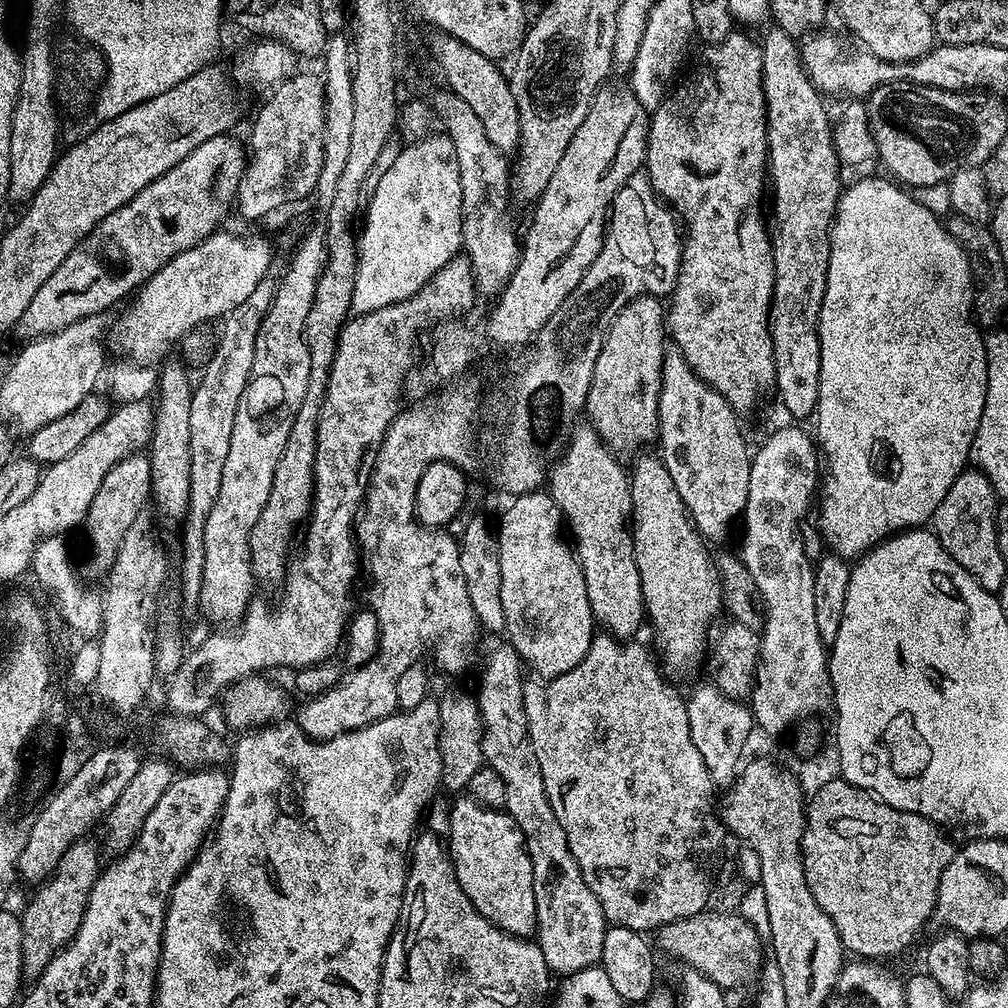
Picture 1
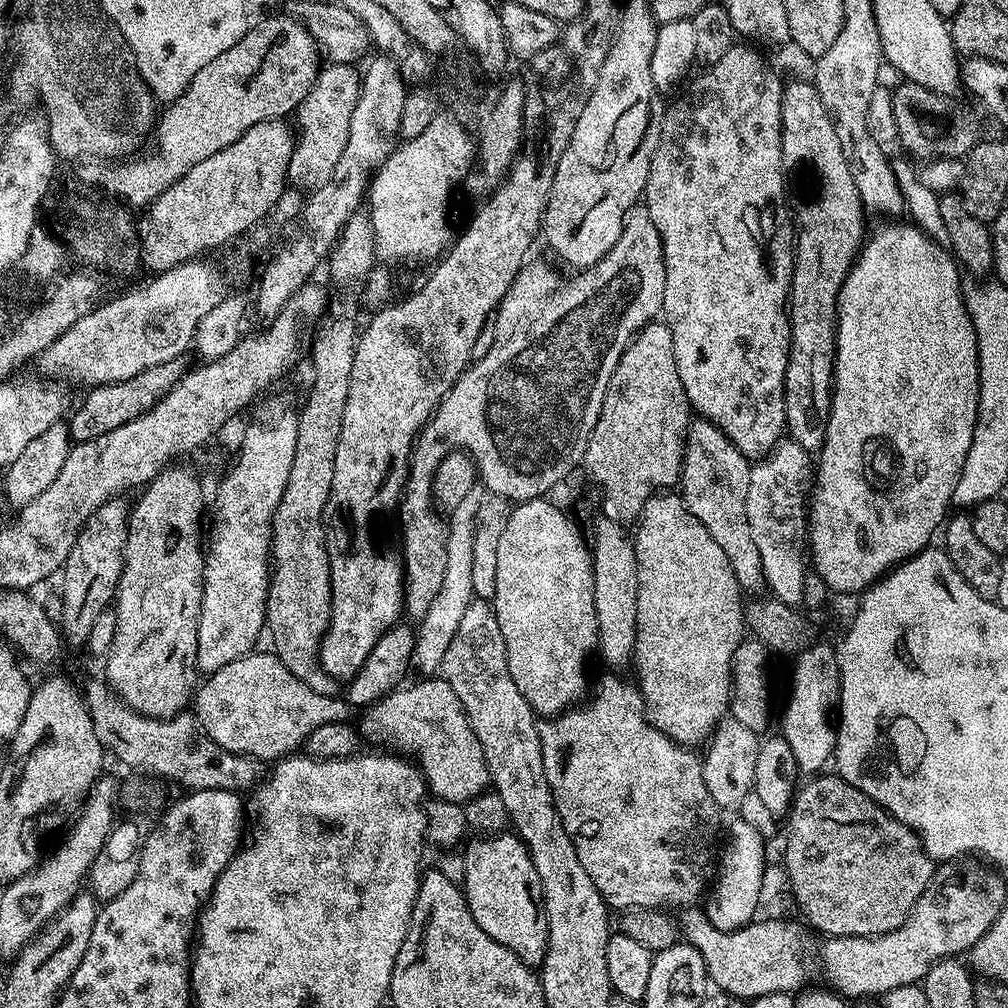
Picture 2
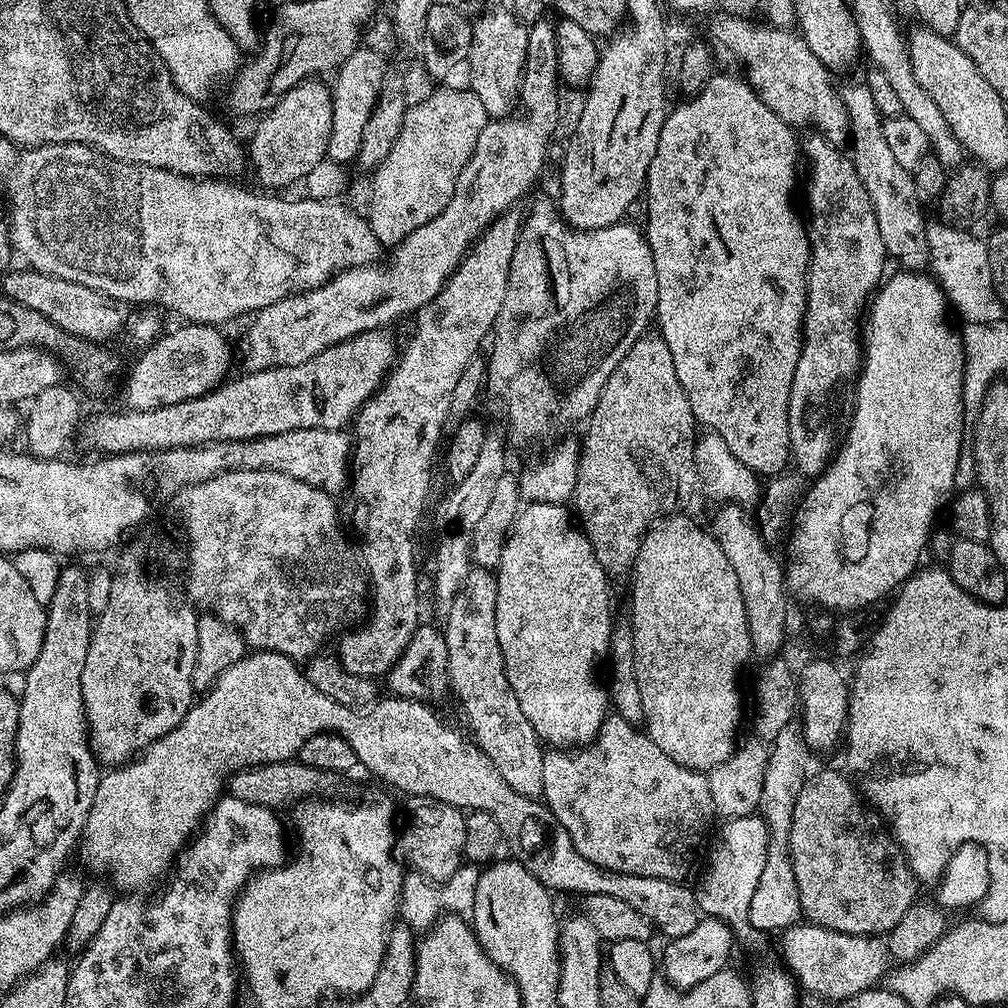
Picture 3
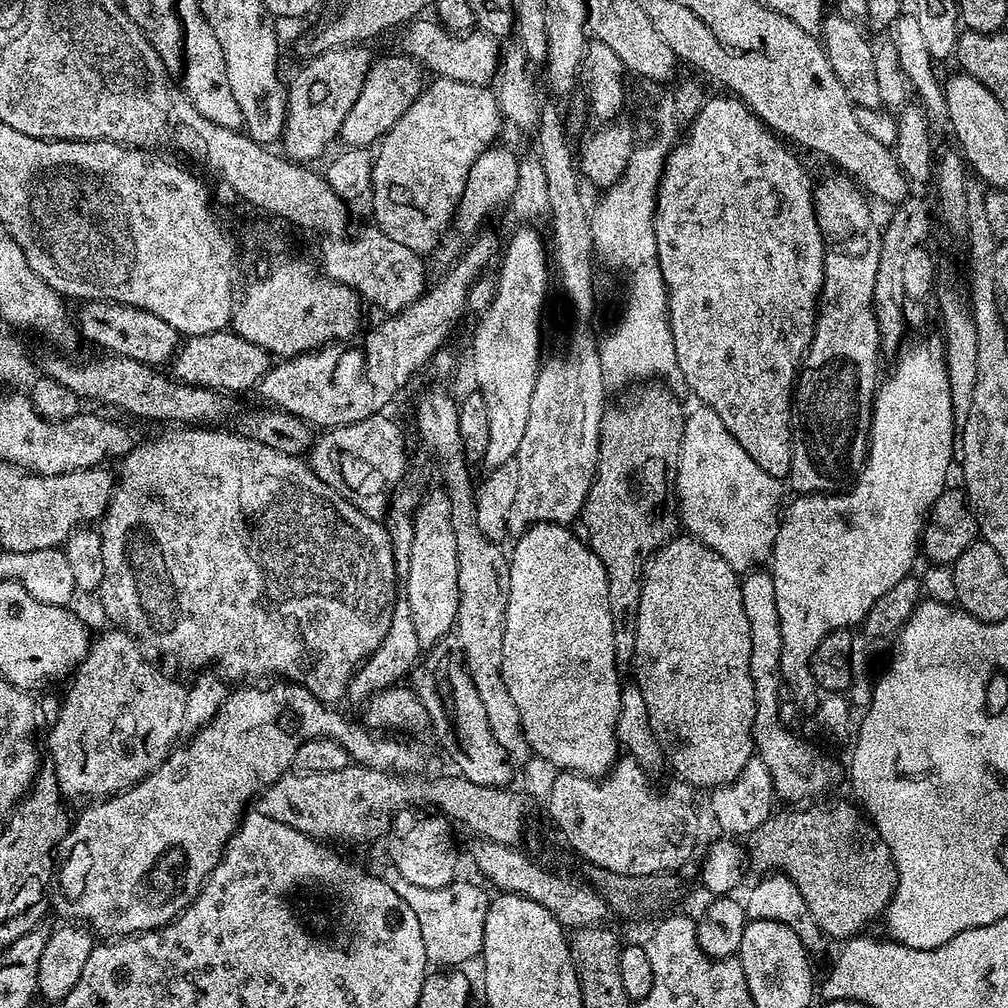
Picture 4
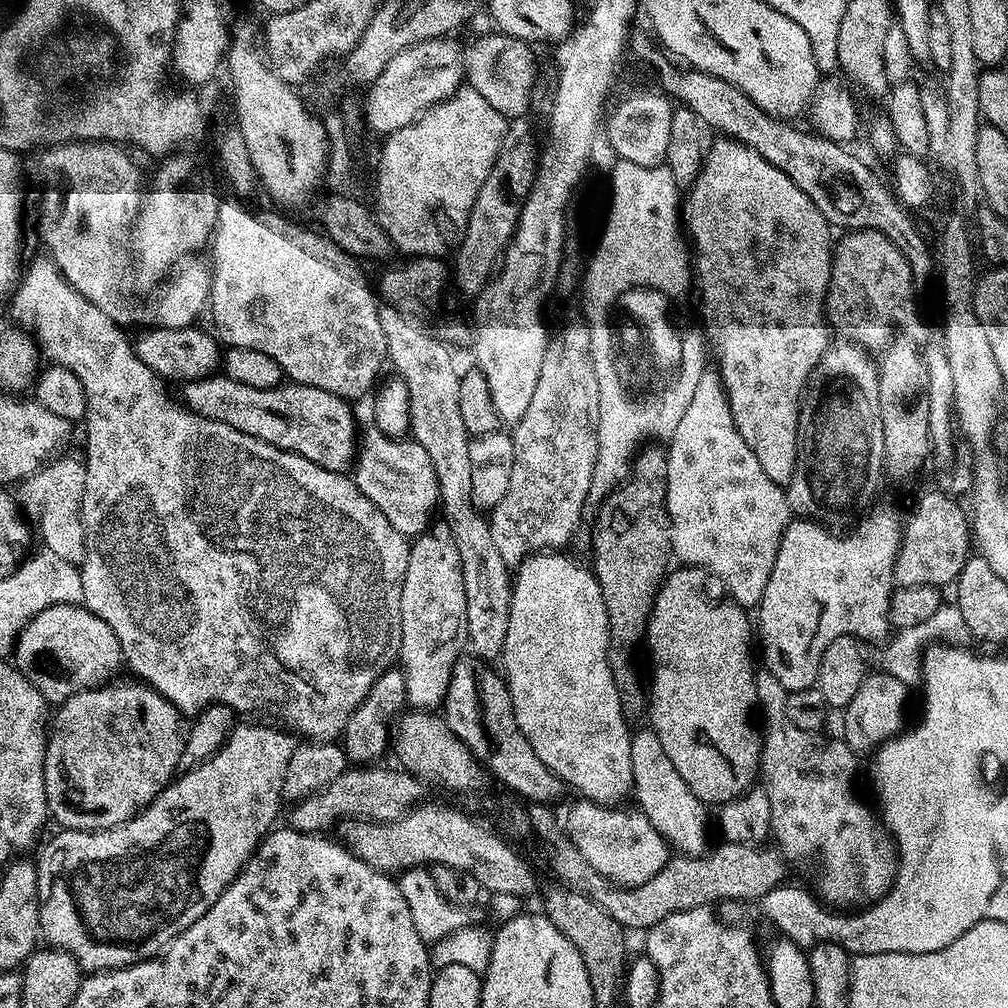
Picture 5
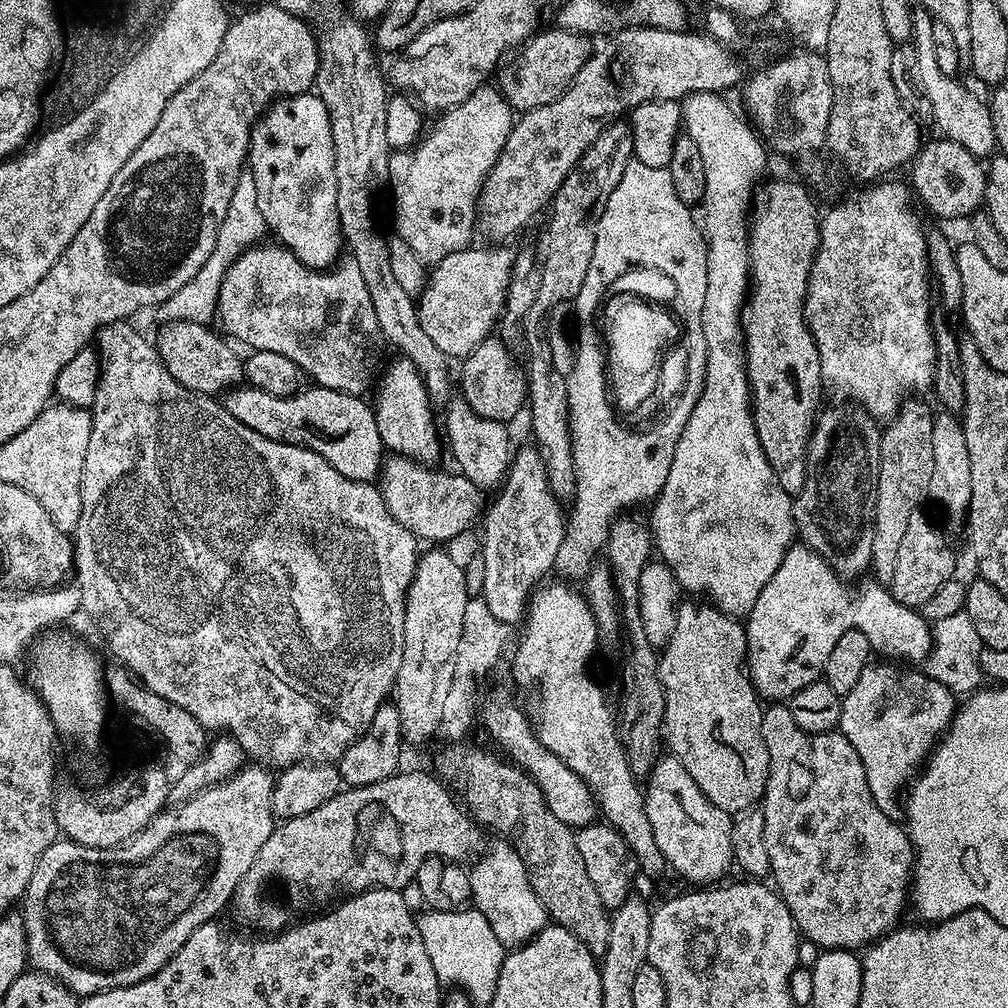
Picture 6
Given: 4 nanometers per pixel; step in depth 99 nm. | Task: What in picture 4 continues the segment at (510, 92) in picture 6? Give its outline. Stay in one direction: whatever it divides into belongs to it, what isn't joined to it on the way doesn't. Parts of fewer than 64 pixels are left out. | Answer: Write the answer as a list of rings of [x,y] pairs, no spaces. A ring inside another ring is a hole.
[[[417,18],[399,29],[399,51],[403,55],[412,57],[429,73],[436,72],[432,74],[445,80],[488,86],[497,79],[497,69],[501,64],[502,55],[501,41],[497,37],[481,30],[457,34],[441,26],[435,19],[424,19]]]

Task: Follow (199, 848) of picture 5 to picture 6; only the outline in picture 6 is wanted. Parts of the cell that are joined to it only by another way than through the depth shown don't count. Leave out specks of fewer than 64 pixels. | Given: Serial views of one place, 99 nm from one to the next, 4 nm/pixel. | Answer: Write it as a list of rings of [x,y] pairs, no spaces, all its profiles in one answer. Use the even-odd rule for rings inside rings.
[[[245,766],[239,772],[232,773],[227,780],[219,784],[211,784],[209,788],[203,788],[195,796],[177,803],[175,806],[165,807],[155,818],[146,825],[137,836],[132,837],[126,844],[118,848],[91,848],[75,844],[67,838],[58,838],[38,858],[38,866],[34,866],[34,878],[30,878],[30,886],[24,891],[22,897],[22,915],[26,926],[26,942],[28,943],[28,964],[35,971],[44,972],[47,976],[53,976],[60,984],[65,984],[77,997],[93,996],[95,992],[105,992],[111,988],[125,988],[131,984],[142,982],[150,978],[198,930],[198,926],[215,921],[216,916],[224,907],[229,907],[231,898],[236,892],[238,882],[254,866],[254,858],[258,858],[258,850],[270,838],[273,828],[278,820],[272,814],[272,795],[274,794],[274,776],[267,767]]]

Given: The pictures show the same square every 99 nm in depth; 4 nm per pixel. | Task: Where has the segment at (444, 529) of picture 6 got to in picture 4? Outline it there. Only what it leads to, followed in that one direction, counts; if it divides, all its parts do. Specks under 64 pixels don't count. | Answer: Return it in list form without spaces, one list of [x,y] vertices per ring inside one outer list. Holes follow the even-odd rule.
[[[388,414],[362,418],[362,422],[343,424],[340,428],[329,428],[321,431],[312,441],[312,447],[306,456],[306,463],[312,473],[330,490],[340,492],[362,514],[372,520],[383,521],[388,515],[390,497],[401,487],[404,475],[408,472],[408,448],[404,445],[404,432],[388,417]]]

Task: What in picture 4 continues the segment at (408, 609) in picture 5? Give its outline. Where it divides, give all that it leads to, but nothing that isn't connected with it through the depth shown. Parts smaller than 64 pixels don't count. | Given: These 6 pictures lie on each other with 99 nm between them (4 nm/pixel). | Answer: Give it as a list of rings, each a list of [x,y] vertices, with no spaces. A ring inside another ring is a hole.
[[[443,485],[435,487],[419,501],[413,513],[414,539],[410,546],[410,558],[406,561],[406,593],[404,599],[410,606],[410,614],[422,648],[435,645],[455,627],[458,612],[458,560],[450,496]]]

